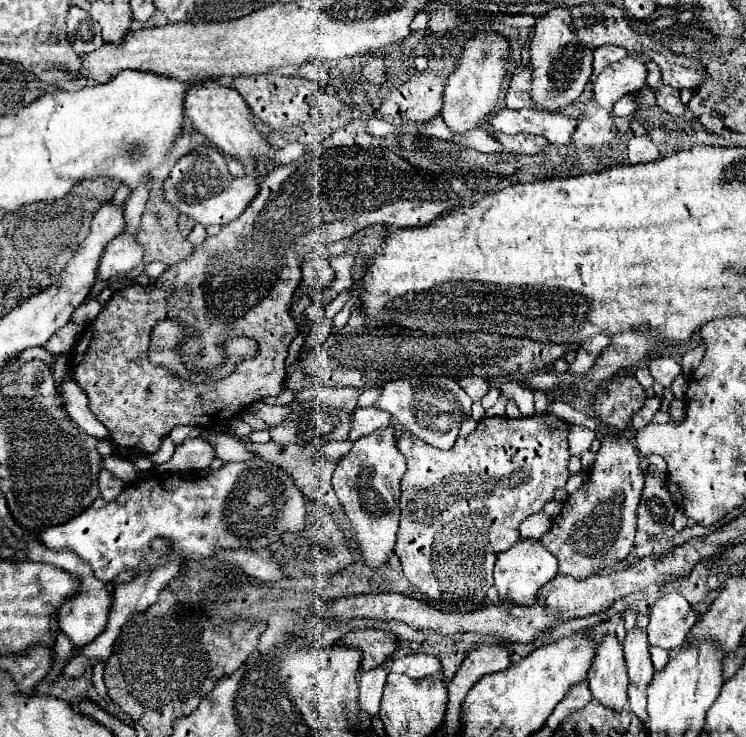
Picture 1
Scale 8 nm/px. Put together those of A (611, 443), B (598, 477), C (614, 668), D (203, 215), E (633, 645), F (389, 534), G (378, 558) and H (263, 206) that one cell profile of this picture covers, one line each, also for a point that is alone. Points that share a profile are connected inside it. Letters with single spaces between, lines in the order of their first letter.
A B
C
D
E
F G
H

